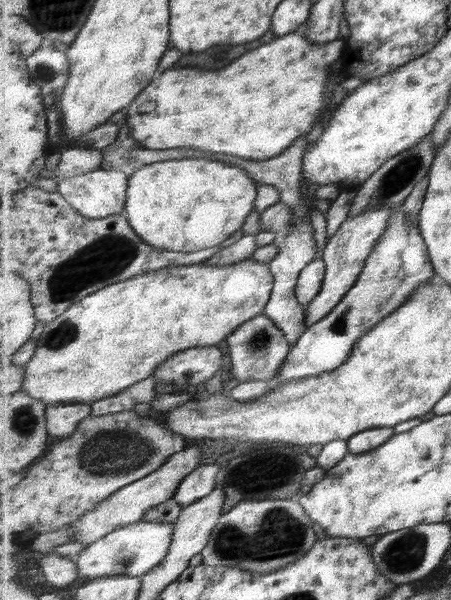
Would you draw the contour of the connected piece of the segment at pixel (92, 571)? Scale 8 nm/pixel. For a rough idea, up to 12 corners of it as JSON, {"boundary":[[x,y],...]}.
{"boundary":[[144,520],[88,545],[82,582],[143,577],[170,554],[176,523]]}

